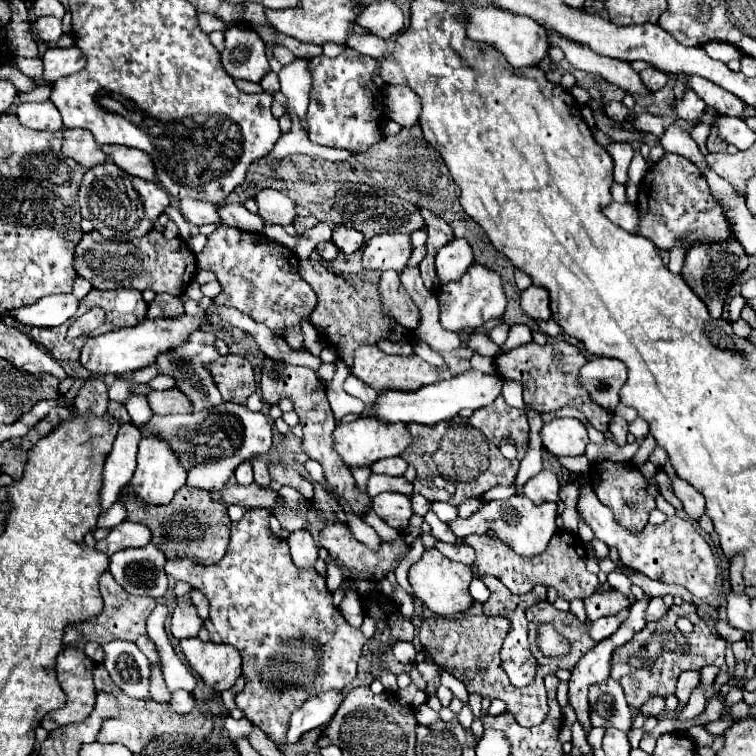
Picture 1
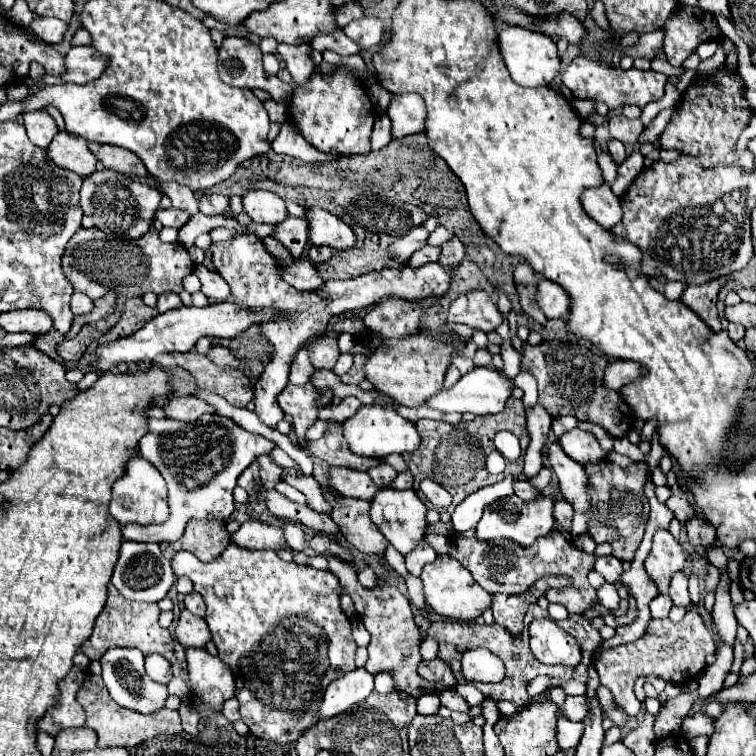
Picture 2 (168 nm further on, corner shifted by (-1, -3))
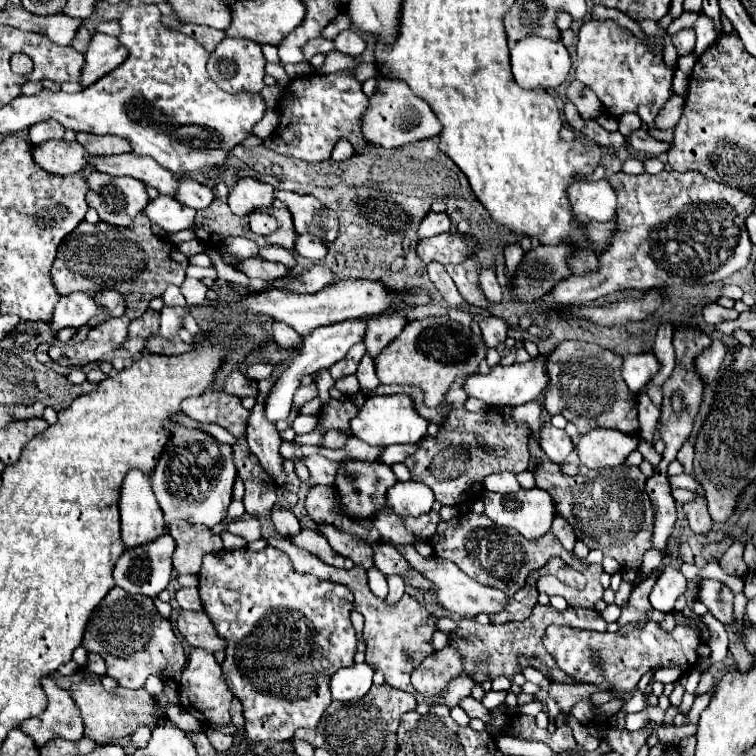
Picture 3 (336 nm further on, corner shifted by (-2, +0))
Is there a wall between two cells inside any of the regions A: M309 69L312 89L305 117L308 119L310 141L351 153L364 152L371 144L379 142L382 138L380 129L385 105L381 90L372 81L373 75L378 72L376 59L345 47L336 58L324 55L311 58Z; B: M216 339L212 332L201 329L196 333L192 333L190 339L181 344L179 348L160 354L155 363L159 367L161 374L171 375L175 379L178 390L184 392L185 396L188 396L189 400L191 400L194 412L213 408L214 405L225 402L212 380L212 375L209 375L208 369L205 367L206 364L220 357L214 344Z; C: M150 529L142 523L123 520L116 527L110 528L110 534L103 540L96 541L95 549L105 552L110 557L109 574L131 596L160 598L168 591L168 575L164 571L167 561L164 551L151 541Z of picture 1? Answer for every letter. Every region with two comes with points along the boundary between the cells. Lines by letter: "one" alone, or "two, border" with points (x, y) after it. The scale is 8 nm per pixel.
A: one
B: one
C: two, border (151, 541), (140, 546), (120, 548), (109, 556)

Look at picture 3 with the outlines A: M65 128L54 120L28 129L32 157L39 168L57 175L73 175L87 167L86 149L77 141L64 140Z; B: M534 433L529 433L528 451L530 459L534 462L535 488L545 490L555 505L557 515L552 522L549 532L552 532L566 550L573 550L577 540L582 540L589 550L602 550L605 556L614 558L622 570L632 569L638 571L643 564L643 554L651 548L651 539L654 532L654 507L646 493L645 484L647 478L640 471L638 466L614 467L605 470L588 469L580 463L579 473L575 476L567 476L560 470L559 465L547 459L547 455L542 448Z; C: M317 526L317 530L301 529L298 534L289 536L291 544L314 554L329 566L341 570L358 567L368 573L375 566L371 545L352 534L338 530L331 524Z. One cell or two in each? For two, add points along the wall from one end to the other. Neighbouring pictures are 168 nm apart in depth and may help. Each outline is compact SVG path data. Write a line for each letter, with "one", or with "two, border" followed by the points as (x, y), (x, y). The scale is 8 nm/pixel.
A: two, border (62, 139), (49, 139), (31, 145)
B: two, border (557, 515), (572, 528), (576, 541)
C: two, border (316, 530), (326, 538), (334, 550), (347, 557), (354, 566)

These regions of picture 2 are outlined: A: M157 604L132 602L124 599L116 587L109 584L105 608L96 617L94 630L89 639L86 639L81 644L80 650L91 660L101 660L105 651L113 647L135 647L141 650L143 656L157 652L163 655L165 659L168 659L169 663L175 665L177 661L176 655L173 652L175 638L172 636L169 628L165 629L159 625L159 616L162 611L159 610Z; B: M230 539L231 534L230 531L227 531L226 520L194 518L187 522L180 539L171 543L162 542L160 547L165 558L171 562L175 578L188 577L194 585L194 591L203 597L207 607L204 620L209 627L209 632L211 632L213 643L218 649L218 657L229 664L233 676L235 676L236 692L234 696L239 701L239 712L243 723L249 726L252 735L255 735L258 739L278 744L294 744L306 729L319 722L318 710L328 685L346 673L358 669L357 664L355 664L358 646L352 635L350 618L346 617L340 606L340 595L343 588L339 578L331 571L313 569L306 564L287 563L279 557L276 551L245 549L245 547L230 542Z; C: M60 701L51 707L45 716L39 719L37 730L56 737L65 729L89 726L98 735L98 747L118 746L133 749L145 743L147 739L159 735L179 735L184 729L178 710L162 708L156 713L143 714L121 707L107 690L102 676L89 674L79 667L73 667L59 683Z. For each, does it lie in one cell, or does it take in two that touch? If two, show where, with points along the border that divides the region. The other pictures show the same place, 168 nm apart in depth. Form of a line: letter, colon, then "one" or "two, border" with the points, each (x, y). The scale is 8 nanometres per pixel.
A: one
B: two, border (230, 542), (208, 562), (200, 560), (192, 552), (184, 549), (179, 550), (171, 560)
C: two, border (88, 673), (76, 692), (77, 702), (85, 711), (86, 725)

